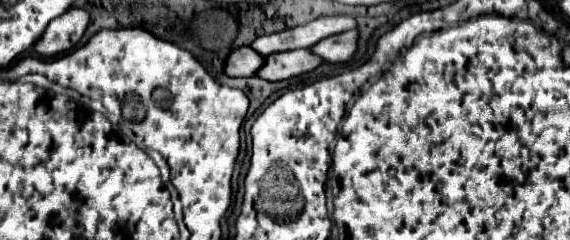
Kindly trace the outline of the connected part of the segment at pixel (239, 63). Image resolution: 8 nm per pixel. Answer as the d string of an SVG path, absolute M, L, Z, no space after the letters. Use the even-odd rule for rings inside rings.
M240 46L230 50L222 70L226 76L254 76L260 64L262 64L262 56L258 52L254 52L250 46Z

